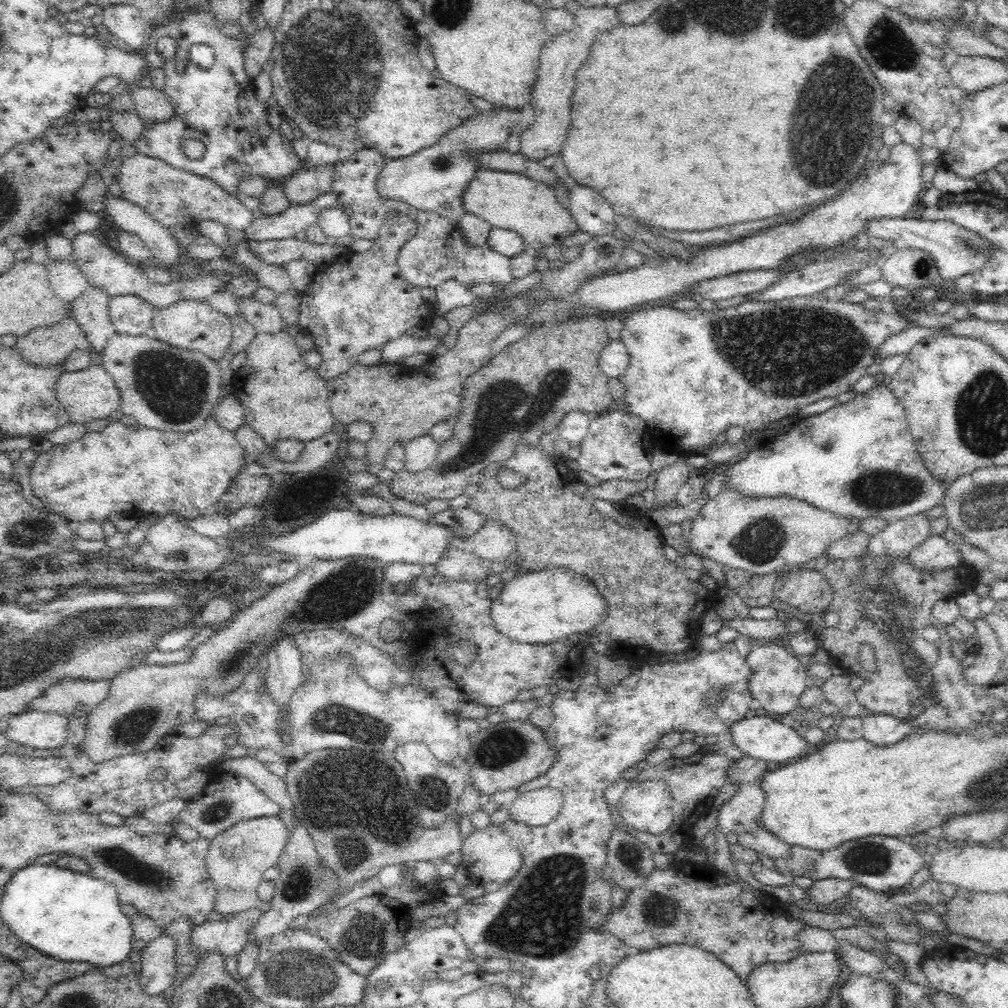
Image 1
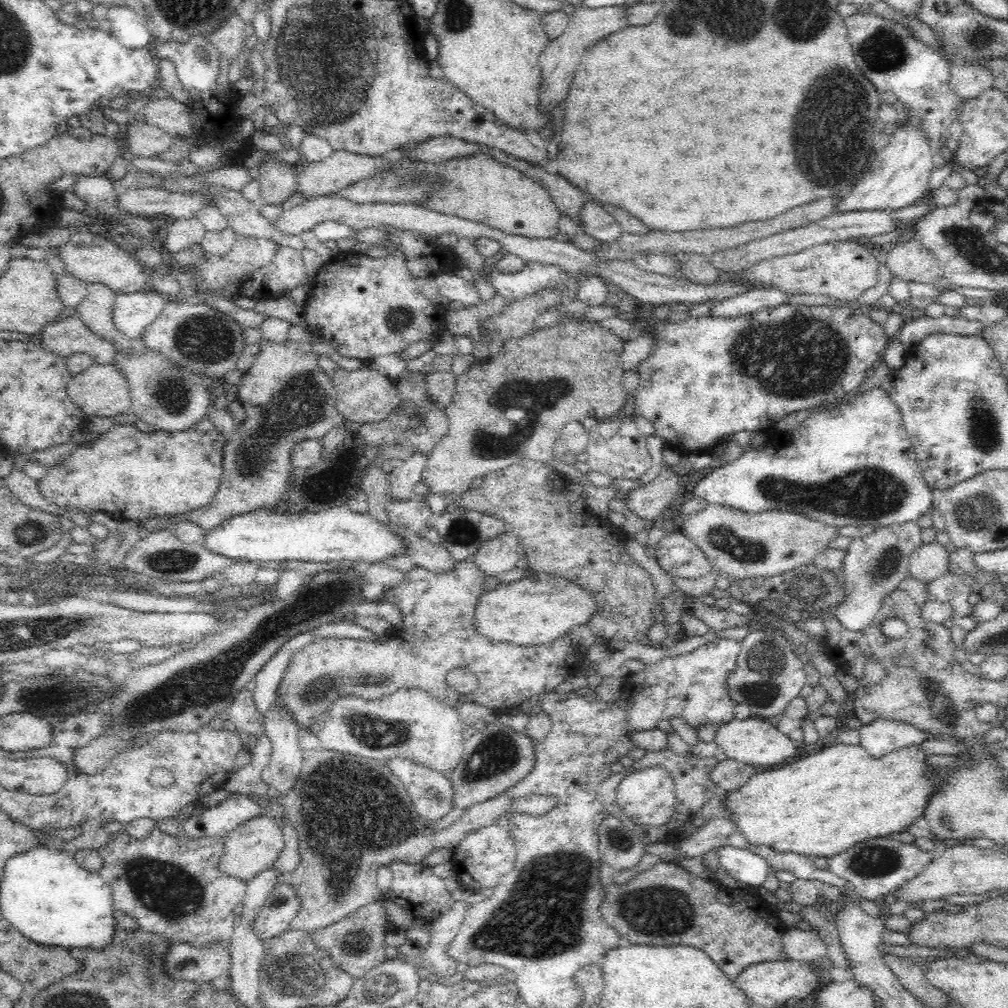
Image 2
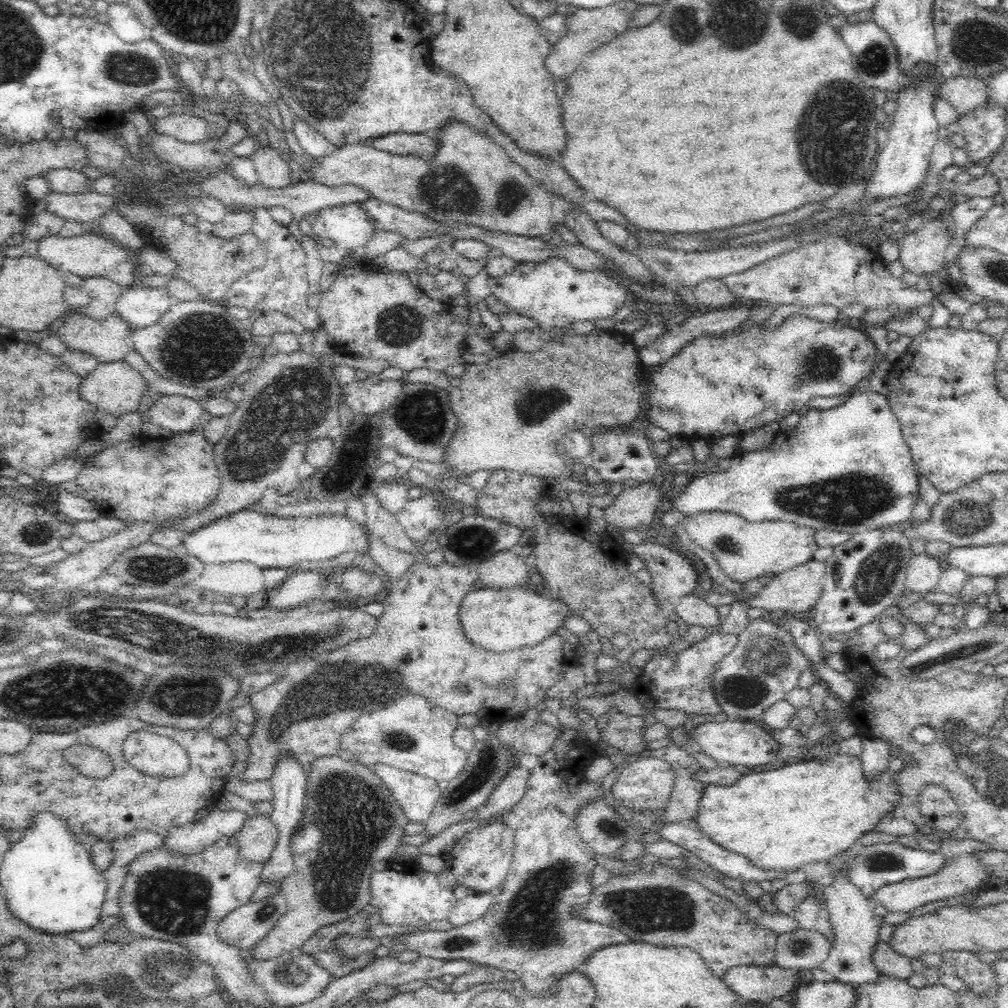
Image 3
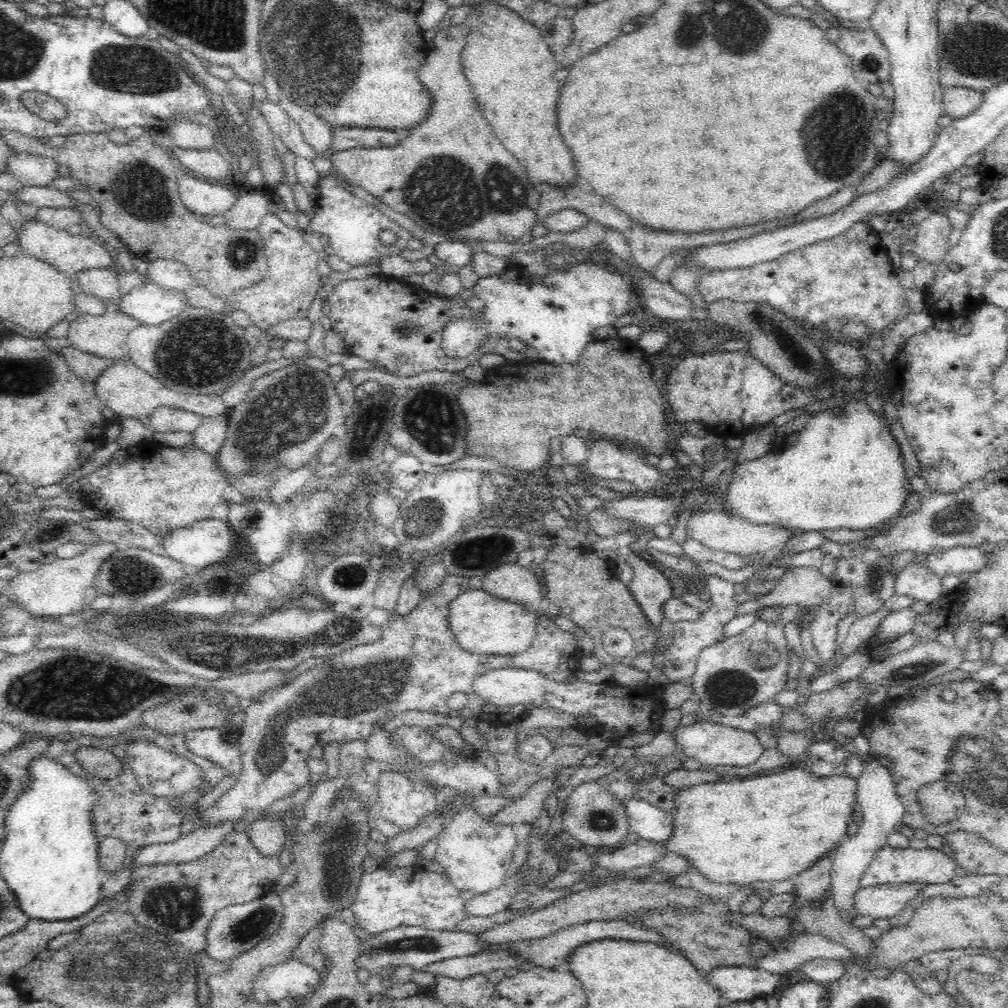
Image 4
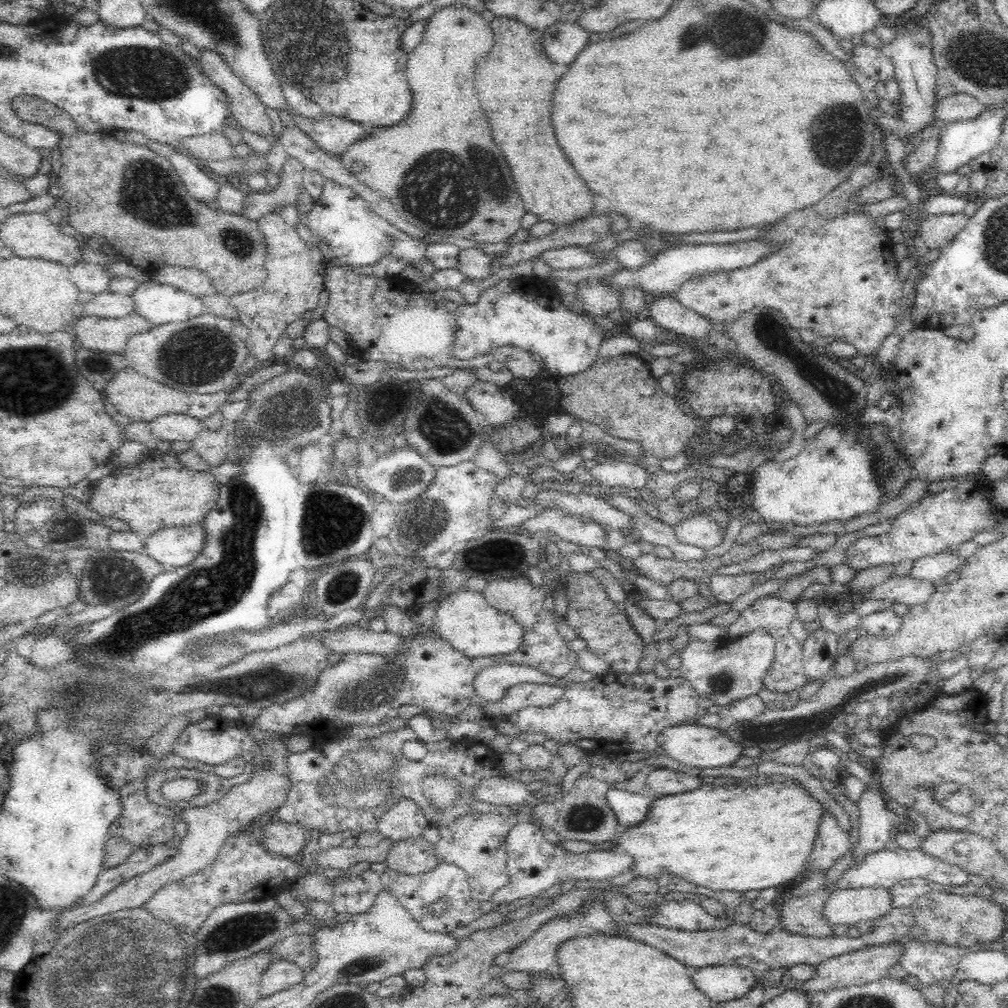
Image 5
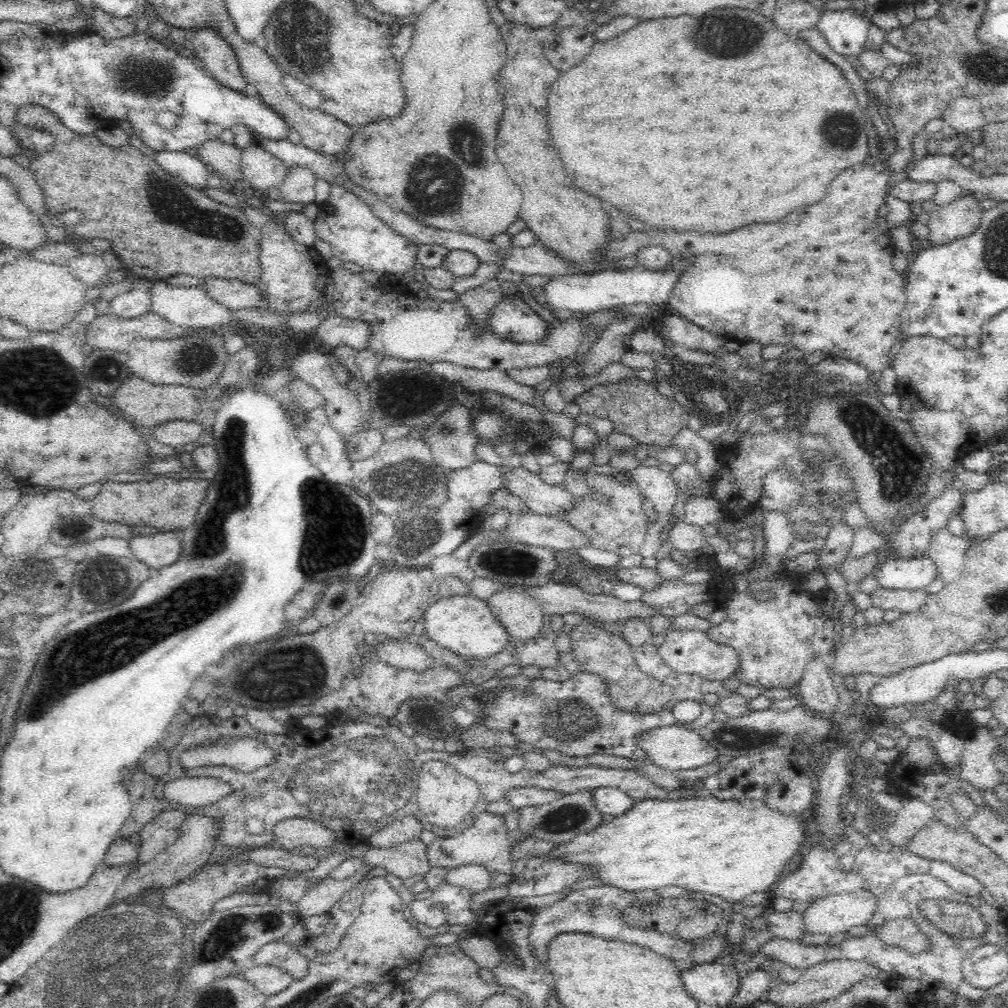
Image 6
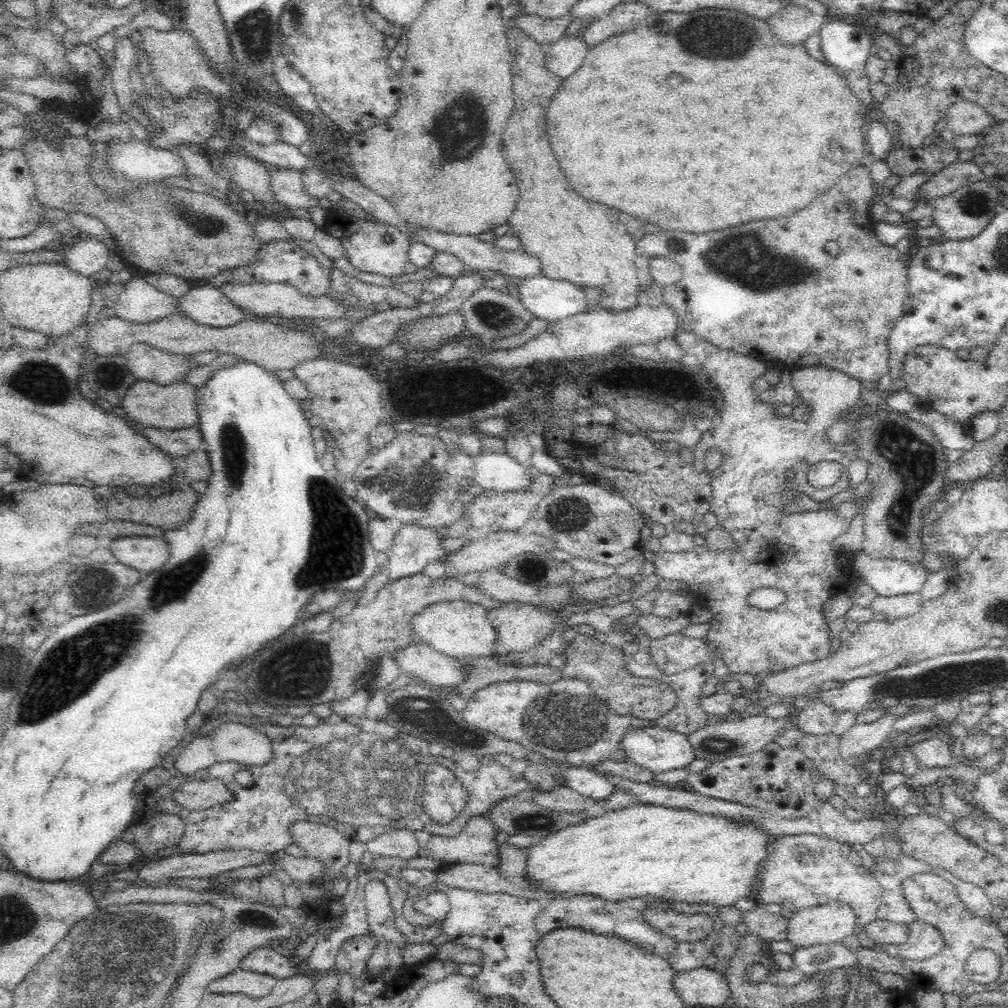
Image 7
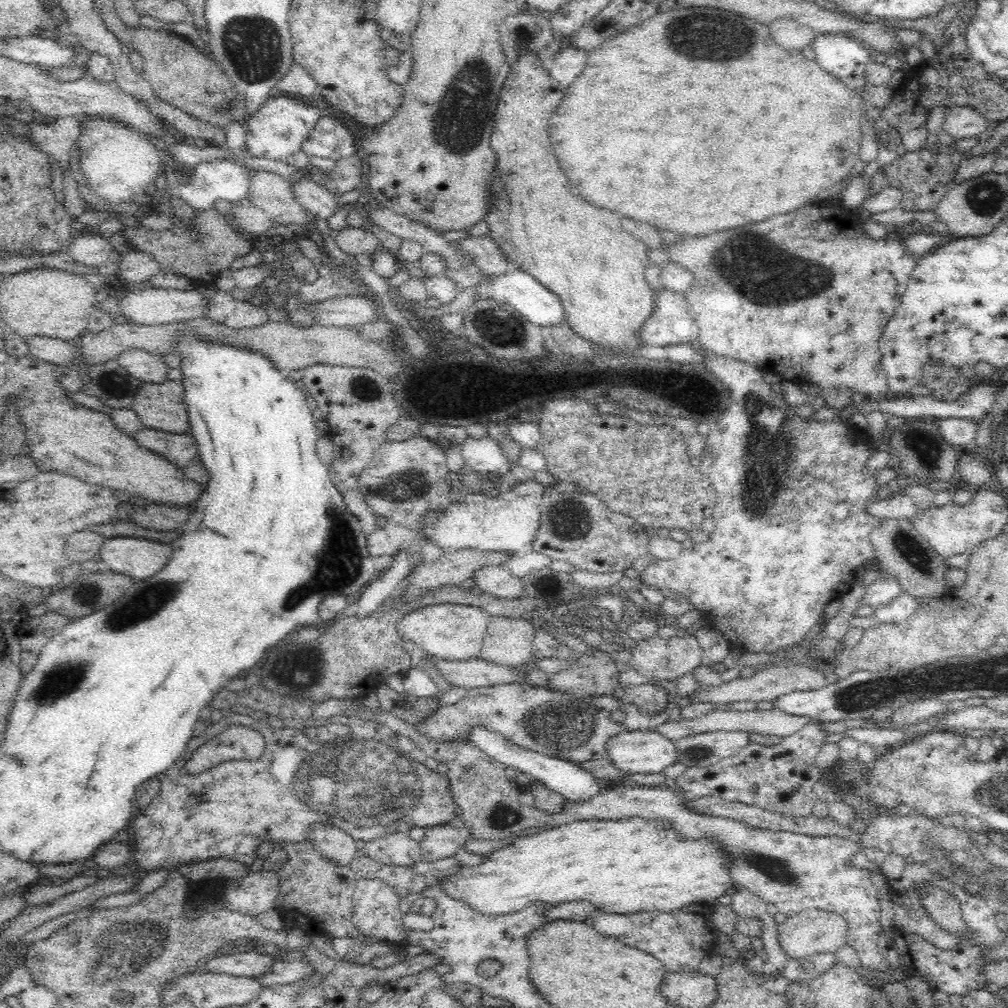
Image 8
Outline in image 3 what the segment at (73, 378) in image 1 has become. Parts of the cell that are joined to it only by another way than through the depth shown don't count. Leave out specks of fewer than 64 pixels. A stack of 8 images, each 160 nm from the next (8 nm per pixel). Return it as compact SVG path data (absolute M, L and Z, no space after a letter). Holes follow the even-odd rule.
M125 360L99 363L99 365L81 380L80 396L97 410L118 416L129 412L138 412L140 399L148 392L147 380Z

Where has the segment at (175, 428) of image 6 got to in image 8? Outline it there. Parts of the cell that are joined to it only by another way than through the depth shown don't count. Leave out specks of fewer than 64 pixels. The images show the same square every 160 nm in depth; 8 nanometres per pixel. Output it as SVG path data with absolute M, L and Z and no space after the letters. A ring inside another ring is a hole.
M146 427L133 436L136 445L162 455L179 468L189 465L197 456L191 434L174 434Z

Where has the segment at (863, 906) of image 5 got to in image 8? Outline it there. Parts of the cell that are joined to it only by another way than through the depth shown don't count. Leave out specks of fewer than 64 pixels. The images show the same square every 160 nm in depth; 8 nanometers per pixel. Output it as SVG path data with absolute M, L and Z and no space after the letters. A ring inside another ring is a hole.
M808 909L778 924L777 937L782 950L790 958L806 958L813 954L835 953L846 944L848 925L840 915L825 910Z

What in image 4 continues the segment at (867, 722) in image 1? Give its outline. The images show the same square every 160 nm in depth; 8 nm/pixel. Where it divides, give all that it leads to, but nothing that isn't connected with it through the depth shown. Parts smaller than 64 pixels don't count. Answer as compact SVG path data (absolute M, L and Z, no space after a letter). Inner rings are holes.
M870 757L865 763L865 768L862 769L860 776L857 780L856 790L856 802L860 807L862 822L858 826L858 832L849 839L845 839L838 846L835 855L831 858L832 870L831 870L831 895L833 903L836 905L838 914L845 917L848 921L856 916L854 909L852 909L852 896L854 892L861 886L859 880L862 878L864 872L868 868L868 865L874 860L877 852L887 844L887 840L890 834L895 832L895 828L903 824L904 807L900 802L899 796L896 794L893 780L891 779L888 769L879 763L878 758Z

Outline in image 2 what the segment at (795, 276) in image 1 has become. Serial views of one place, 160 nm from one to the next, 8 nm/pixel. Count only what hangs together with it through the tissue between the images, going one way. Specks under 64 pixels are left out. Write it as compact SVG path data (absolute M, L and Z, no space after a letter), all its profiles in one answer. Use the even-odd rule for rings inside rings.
M758 287L726 300L711 301L709 315L736 318L784 304L786 300L788 295L780 290Z

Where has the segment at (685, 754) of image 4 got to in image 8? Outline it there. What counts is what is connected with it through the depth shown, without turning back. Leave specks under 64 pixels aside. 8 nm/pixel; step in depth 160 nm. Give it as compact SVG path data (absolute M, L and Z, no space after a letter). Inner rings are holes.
M625 731L609 738L607 757L618 771L626 774L662 772L677 758L675 744L652 731Z

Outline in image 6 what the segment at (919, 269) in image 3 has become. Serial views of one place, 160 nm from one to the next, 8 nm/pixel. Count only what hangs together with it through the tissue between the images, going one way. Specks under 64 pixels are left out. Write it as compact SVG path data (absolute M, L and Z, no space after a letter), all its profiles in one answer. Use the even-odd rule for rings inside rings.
M966 193L950 203L943 204L934 212L930 212L930 220L927 224L930 234L927 239L932 242L932 246L944 245L953 242L956 238L966 238L966 236L976 233L976 230L980 228L980 222L982 222L982 214L984 214L984 209L980 206L981 201L982 198L976 194Z

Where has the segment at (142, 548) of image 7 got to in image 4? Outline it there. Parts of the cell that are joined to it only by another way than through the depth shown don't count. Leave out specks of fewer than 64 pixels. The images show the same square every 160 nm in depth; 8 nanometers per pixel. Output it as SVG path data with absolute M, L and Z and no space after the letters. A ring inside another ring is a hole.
M210 517L193 522L190 526L170 530L168 534L162 536L160 543L164 547L164 555L182 563L189 570L200 570L204 566L210 566L210 564L224 562L224 560L232 558L234 548L236 548L236 537L234 537L234 533L228 527L225 519L218 520Z

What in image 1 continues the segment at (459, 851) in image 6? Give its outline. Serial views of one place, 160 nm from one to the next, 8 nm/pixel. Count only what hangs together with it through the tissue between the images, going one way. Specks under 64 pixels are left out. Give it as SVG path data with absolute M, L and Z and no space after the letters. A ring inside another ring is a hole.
M490 823L482 829L472 828L470 836L464 838L461 844L462 860L460 864L468 871L470 882L483 885L488 882L503 884L508 882L520 870L522 857L517 844L511 839L504 827Z

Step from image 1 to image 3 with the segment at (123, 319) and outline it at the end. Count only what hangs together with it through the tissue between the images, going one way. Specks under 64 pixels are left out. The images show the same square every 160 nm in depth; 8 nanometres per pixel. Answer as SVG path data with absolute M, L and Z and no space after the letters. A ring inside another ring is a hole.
M129 286L123 288L115 304L115 313L128 322L132 329L146 328L162 318L173 303L165 288Z

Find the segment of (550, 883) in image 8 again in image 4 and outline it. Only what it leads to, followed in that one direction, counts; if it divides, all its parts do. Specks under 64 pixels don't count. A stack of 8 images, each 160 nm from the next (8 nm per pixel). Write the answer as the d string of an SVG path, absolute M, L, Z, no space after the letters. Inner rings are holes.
M781 768L772 772L755 774L754 776L743 777L738 780L729 782L716 781L710 783L700 783L687 789L682 789L674 794L672 805L674 810L670 812L672 828L672 837L666 838L664 842L658 842L664 851L673 852L683 856L692 868L708 878L708 880L716 884L738 884L740 886L752 887L756 882L780 882L780 880L795 879L797 874L806 870L818 858L822 858L822 854L828 854L836 844L841 843L846 837L846 827L852 823L852 812L857 806L856 802L857 780L840 773L833 776L815 776L810 771L800 768Z

